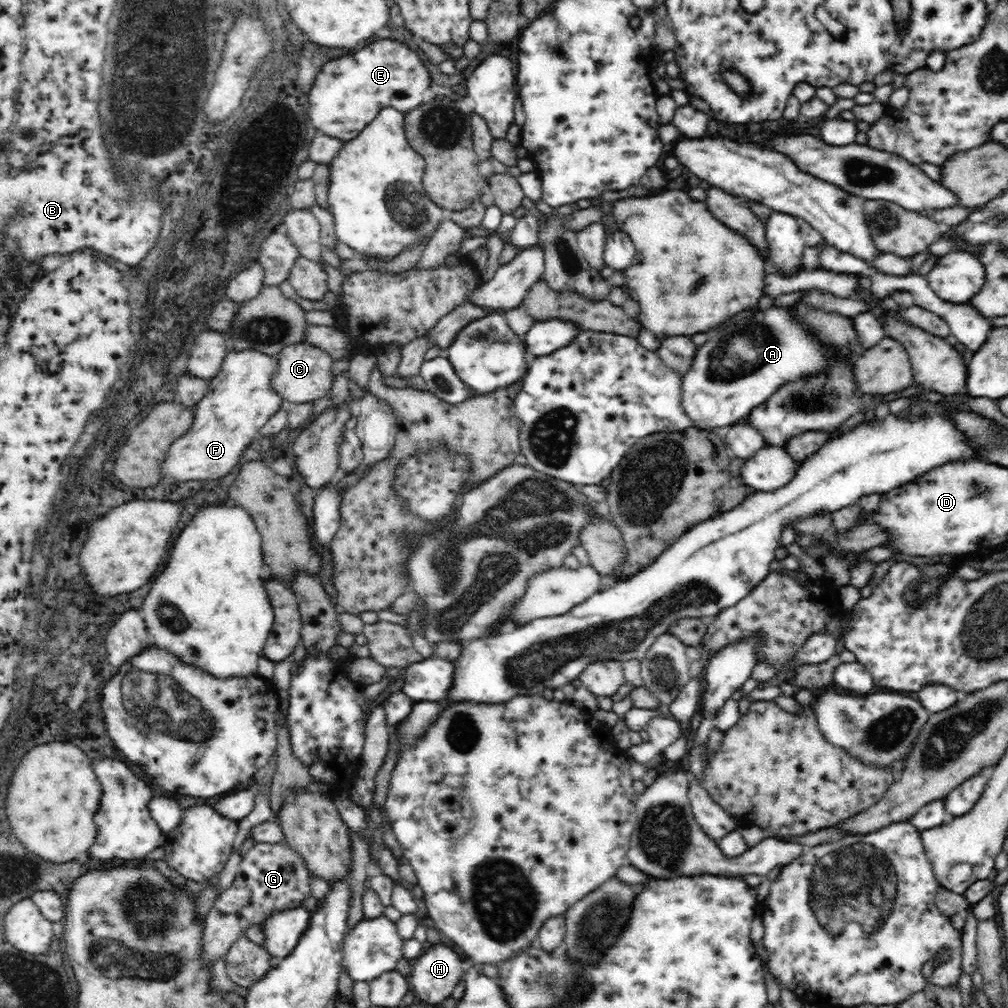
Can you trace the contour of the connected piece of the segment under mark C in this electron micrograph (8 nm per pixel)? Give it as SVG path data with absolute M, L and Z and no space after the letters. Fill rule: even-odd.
M308 342L287 346L276 355L279 365L272 377L272 388L284 401L296 404L313 402L326 396L332 386L332 357L321 348Z

